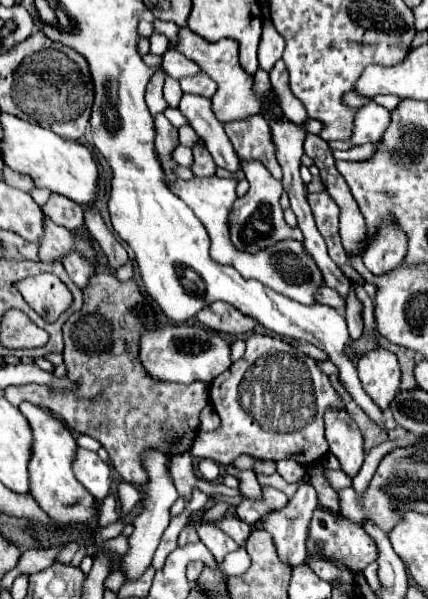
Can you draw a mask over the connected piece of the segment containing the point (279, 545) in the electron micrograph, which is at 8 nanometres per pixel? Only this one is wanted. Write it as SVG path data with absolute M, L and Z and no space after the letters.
M302 485L296 495L276 511L270 511L260 519L262 529L268 531L274 539L280 561L290 567L306 561L306 537L308 521L316 509L318 499L312 485Z

